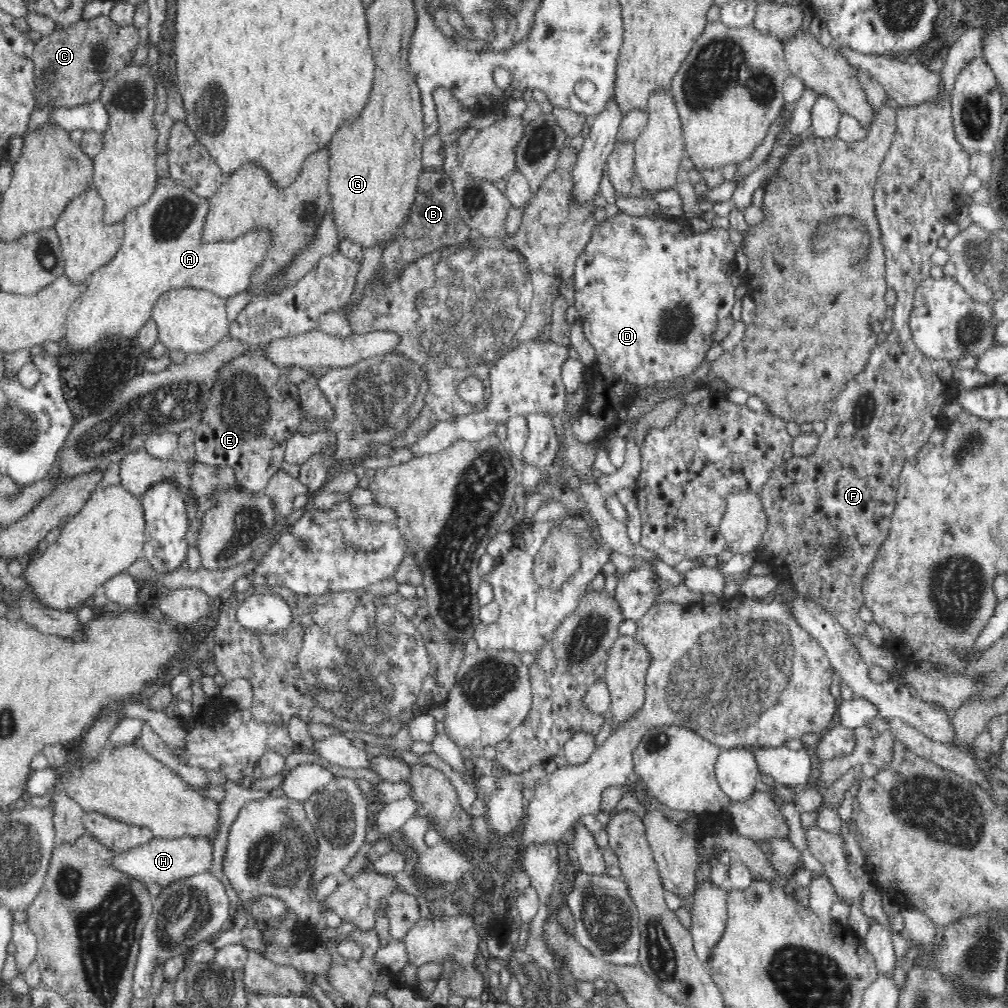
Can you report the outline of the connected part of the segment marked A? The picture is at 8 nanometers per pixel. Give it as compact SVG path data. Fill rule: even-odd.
M160 176L156 179L152 196L127 212L122 222L124 231L120 244L113 257L89 274L84 292L72 303L62 339L66 350L74 350L72 354L83 353L92 346L98 346L100 338L104 338L106 342L111 342L112 338L132 340L151 317L157 298L172 287L206 289L223 299L248 291L252 276L255 276L256 270L266 262L266 254L274 245L274 229L260 225L252 227L235 239L204 241L202 230L206 224L209 206L209 198L191 190L182 179L172 176Z

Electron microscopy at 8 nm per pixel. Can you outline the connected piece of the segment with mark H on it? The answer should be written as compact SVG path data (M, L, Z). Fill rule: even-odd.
M192 835L183 836L177 839L159 839L139 847L132 848L126 852L117 853L114 858L114 865L140 880L143 883L153 882L161 887L168 886L180 878L191 877L196 874L203 874L212 868L214 860L214 840L216 836Z

